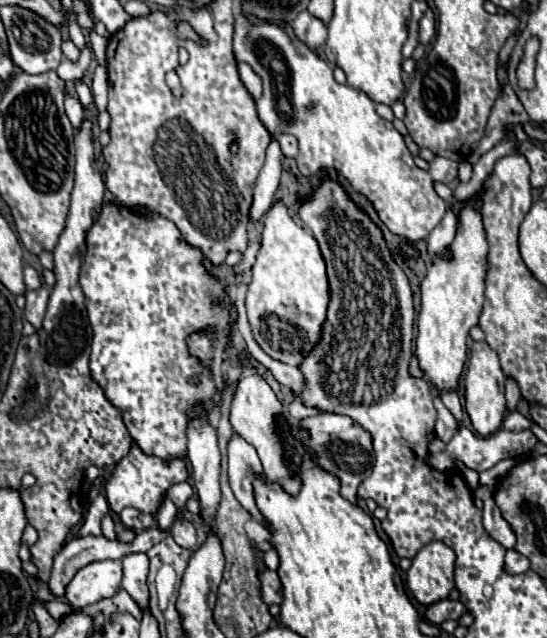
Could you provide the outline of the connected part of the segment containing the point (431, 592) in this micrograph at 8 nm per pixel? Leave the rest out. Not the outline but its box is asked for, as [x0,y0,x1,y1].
[407,541,455,605]

